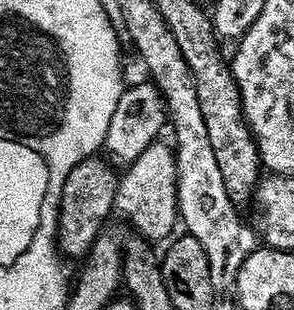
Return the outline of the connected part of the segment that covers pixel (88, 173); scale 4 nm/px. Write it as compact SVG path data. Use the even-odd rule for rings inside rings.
M95 154L89 156L87 160L82 160L76 166L72 166L72 170L68 174L68 178L64 178L64 186L62 187L62 197L58 203L58 251L63 257L78 256L85 257L90 251L92 245L98 241L99 236L103 235L104 228L102 223L114 212L114 195L118 189L119 177L114 176L115 169L111 167L105 159L101 160L101 155Z

